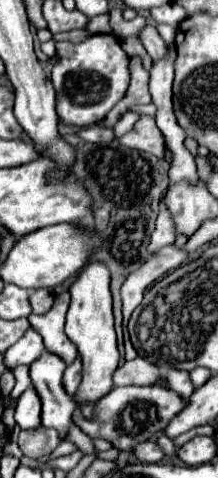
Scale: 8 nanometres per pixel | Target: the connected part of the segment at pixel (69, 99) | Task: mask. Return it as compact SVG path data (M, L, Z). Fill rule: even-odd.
M111 33L90 35L82 43L58 41L56 49L60 59L54 63L52 77L58 119L64 125L90 127L124 97L130 81L130 57L122 51L120 41Z

